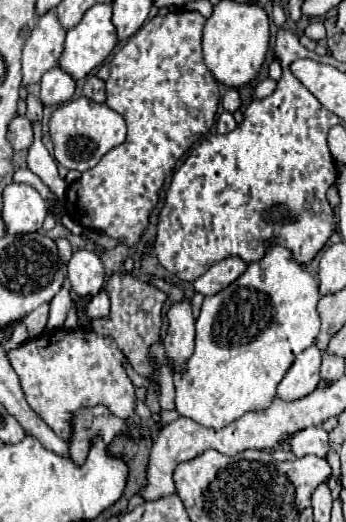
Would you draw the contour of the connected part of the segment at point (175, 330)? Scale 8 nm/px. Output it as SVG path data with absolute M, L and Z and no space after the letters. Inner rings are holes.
M189 300L173 302L171 308L167 310L167 320L169 328L163 340L165 354L181 370L183 362L193 354L193 338L195 338L195 318Z

